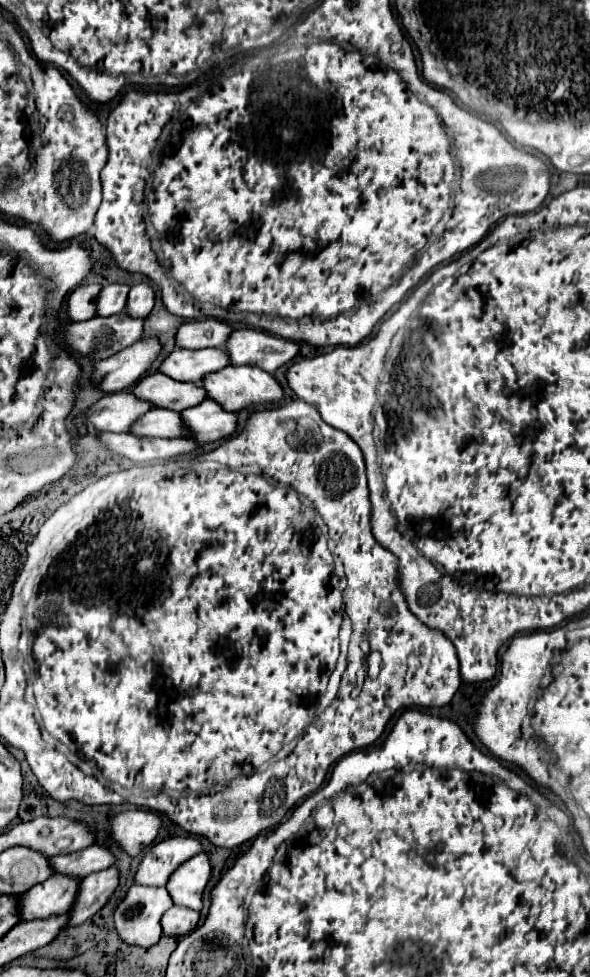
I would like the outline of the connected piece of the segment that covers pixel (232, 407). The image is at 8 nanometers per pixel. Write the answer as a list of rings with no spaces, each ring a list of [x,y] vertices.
[[[230,365],[230,367],[224,367],[220,371],[204,375],[200,385],[204,387],[206,397],[216,401],[224,411],[240,411],[240,409],[250,407],[250,405],[280,401],[282,395],[284,395],[282,387],[278,385],[278,381],[270,373],[260,371],[256,367],[250,367],[250,365],[242,365],[242,367],[232,367]]]

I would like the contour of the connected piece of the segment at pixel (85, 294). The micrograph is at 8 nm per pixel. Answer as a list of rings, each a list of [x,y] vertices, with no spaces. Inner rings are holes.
[[[78,285],[66,299],[66,315],[72,321],[86,321],[96,315],[96,295],[100,285]]]

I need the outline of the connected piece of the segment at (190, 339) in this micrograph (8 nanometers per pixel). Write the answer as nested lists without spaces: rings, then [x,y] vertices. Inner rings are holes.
[[[198,319],[186,321],[176,331],[176,347],[180,349],[206,349],[206,347],[222,347],[224,339],[228,339],[228,331],[232,327],[218,319]]]

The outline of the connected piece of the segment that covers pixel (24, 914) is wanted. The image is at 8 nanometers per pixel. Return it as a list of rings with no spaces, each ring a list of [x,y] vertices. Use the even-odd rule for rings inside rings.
[[[52,875],[44,883],[38,883],[30,891],[18,895],[18,917],[20,921],[48,919],[52,915],[68,913],[72,905],[78,879],[66,879],[60,875]]]

